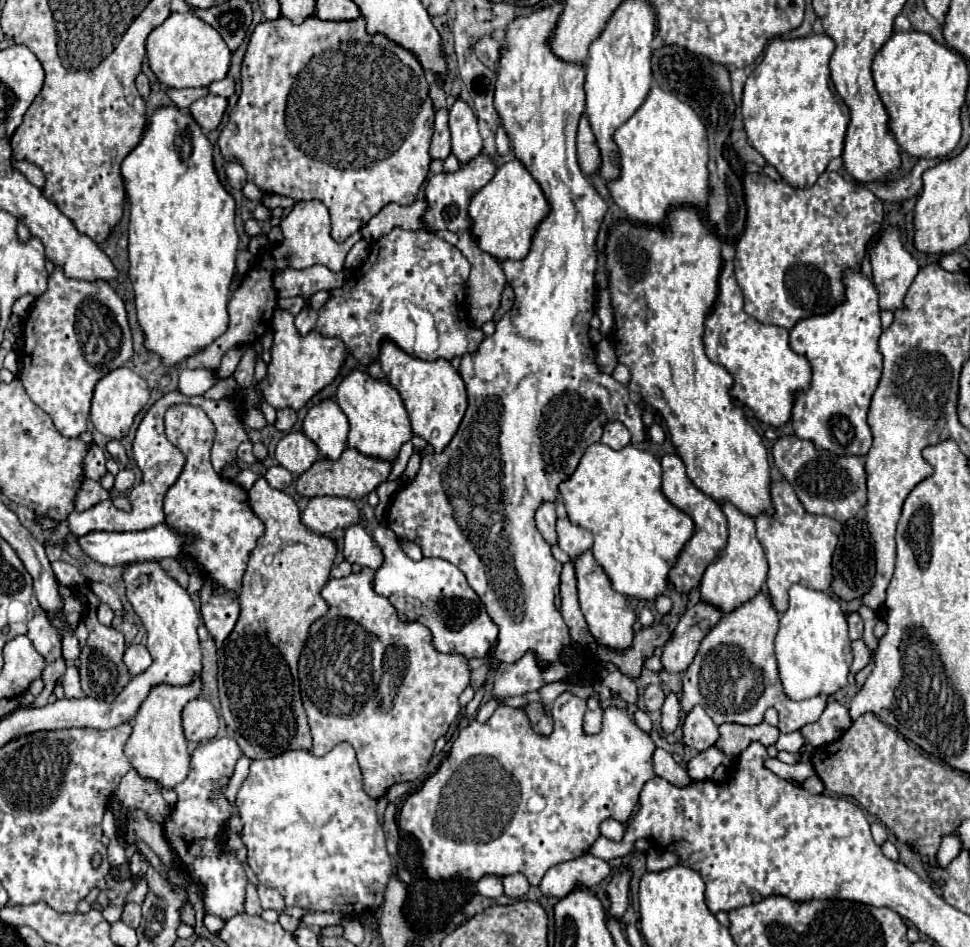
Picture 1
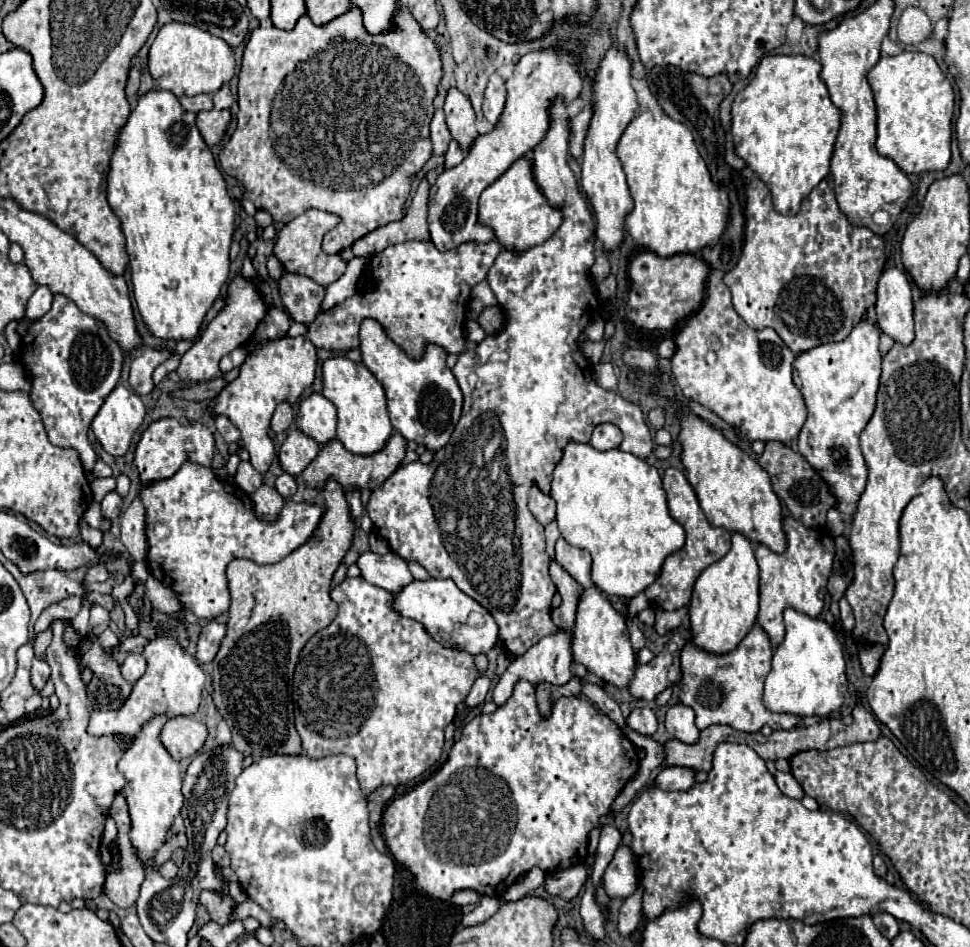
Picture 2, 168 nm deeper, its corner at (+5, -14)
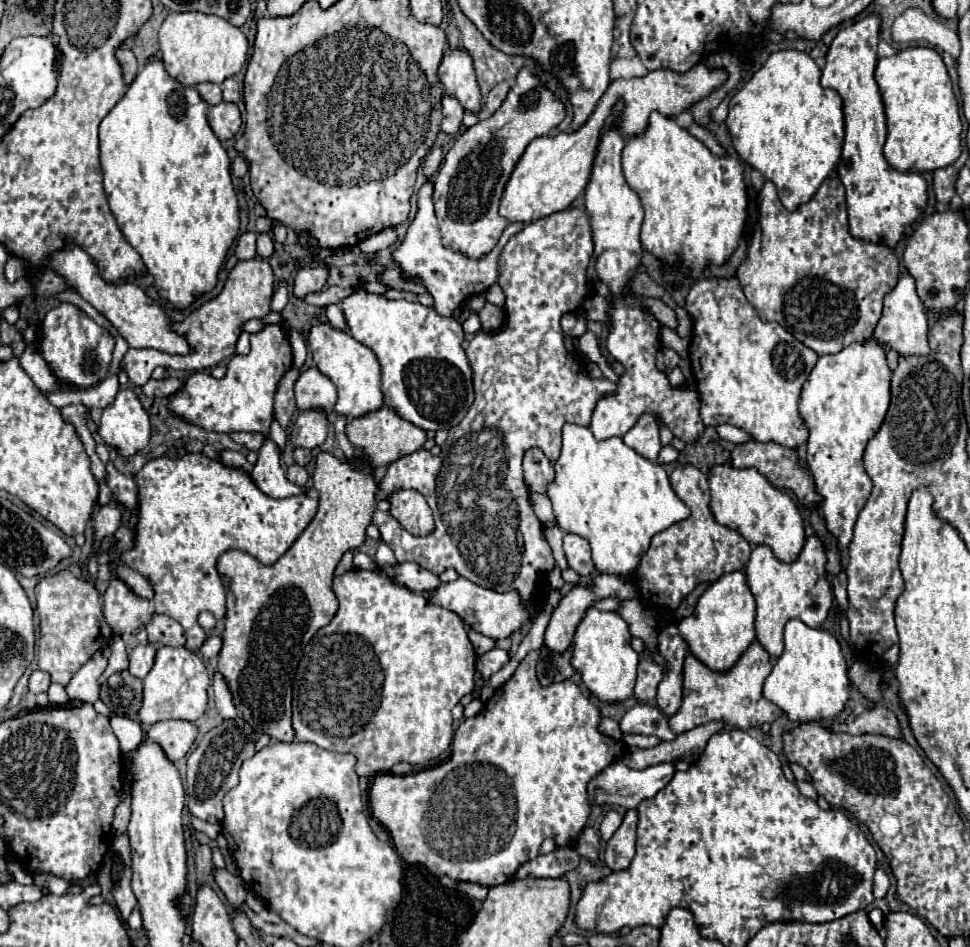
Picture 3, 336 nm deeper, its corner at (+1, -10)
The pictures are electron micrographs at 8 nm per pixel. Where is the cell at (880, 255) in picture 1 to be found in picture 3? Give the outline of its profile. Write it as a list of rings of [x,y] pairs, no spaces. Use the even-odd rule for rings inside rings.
[[[901,275],[897,287],[885,295],[883,301],[883,315],[871,335],[871,339],[875,339],[875,343],[879,343],[881,347],[893,349],[897,351],[901,357],[907,355],[929,355],[929,325],[927,325],[927,313],[923,303],[917,297],[915,291],[915,281],[911,275]]]

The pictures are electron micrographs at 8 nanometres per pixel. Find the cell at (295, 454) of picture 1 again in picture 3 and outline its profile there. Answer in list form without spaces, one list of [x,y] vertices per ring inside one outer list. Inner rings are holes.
[[[323,409],[301,411],[291,433],[291,443],[295,447],[307,447],[307,449],[323,445],[327,437],[327,423],[329,417]]]

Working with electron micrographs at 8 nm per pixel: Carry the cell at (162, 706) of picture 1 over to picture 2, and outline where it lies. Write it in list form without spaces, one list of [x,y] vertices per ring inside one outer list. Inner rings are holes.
[[[155,715],[151,717],[143,729],[137,733],[137,737],[129,743],[125,749],[119,771],[125,775],[127,785],[123,787],[123,793],[127,797],[129,813],[131,813],[131,843],[139,851],[145,867],[153,863],[153,855],[159,847],[163,847],[165,837],[169,835],[169,827],[173,825],[175,815],[183,807],[183,793],[181,793],[181,769],[179,763],[169,755],[169,751],[163,747],[159,735],[163,725],[169,721],[167,715]]]

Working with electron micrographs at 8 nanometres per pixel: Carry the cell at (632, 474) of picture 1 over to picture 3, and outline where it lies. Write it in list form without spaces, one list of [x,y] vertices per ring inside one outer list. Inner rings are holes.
[[[575,423],[563,425],[563,449],[555,461],[555,479],[547,487],[547,495],[553,501],[553,513],[559,527],[565,533],[585,537],[593,549],[593,563],[597,571],[613,575],[633,575],[653,535],[689,517],[689,507],[675,495],[669,485],[669,477],[659,463],[641,457],[619,437],[597,441],[589,427]]]

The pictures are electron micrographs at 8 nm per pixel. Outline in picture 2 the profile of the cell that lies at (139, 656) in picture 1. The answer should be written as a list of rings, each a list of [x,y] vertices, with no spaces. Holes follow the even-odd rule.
[[[129,653],[127,659],[121,665],[121,675],[133,685],[143,673],[145,673],[145,659],[143,659],[143,655]]]

